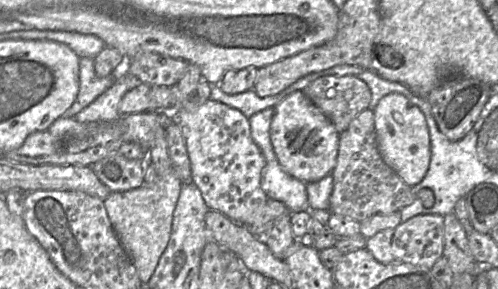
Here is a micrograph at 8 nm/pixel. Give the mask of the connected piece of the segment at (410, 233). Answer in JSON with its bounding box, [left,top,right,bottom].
[366,215,444,269]

